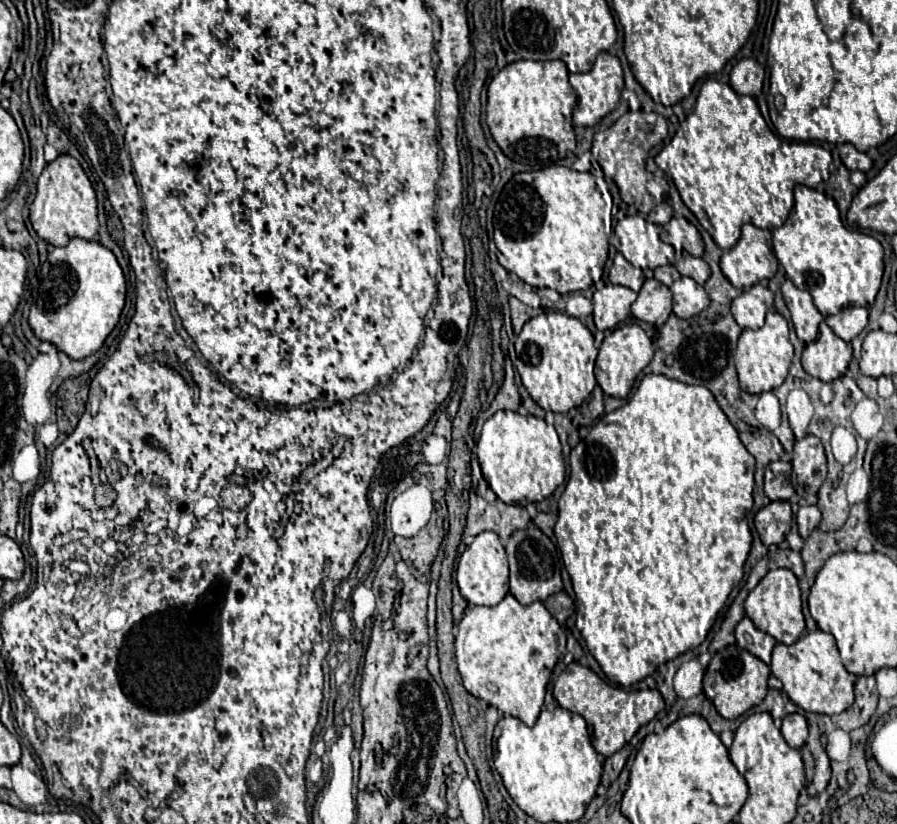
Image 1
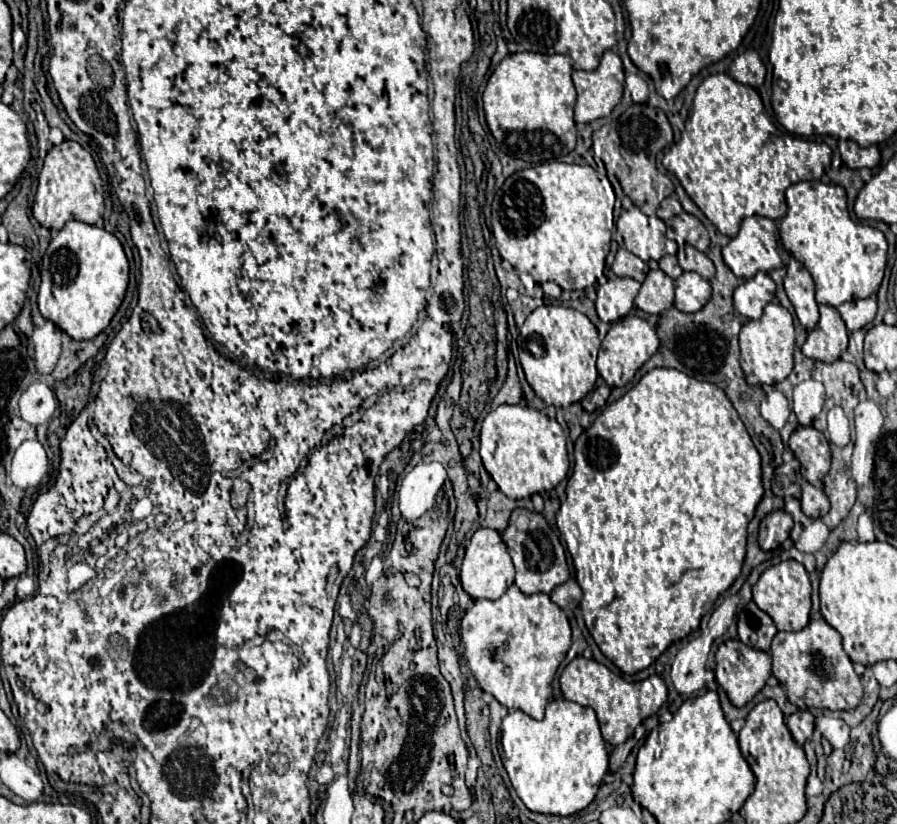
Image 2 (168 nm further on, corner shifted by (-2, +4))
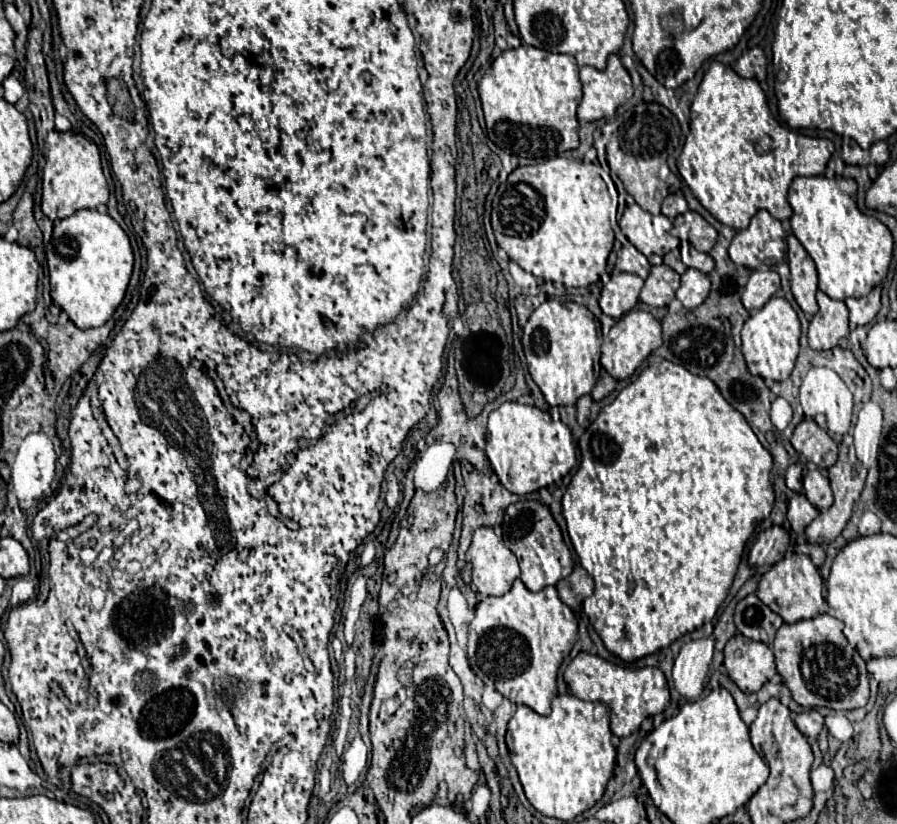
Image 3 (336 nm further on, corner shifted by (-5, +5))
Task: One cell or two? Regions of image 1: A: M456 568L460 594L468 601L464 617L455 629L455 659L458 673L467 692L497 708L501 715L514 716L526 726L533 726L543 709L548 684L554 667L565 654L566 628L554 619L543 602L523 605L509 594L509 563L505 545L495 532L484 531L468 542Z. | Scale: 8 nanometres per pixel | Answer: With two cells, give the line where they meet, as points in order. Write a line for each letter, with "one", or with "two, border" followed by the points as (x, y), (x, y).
A: two, border (508, 594), (493, 606), (469, 604)

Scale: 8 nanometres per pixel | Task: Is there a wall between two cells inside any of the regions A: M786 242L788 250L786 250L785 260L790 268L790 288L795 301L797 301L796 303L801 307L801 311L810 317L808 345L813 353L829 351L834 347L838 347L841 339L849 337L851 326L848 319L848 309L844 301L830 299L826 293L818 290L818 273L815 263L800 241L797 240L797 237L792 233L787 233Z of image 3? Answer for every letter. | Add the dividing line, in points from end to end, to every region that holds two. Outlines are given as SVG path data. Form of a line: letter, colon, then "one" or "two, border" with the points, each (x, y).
A: two, border (818, 290), (815, 293), (818, 309), (811, 317)

